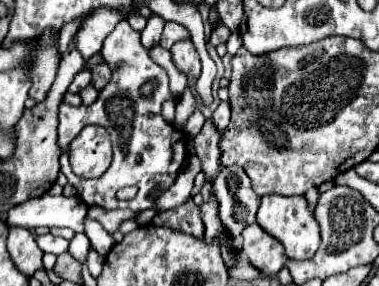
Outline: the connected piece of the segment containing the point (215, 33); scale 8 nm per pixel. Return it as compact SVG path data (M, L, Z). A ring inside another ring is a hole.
M221 23L211 32L209 42L212 46L217 47L219 44L226 43L230 34L230 30Z

